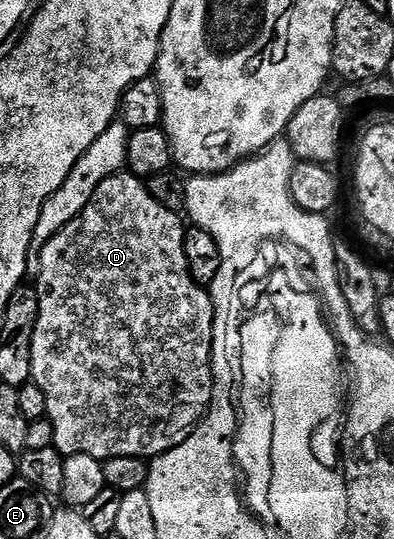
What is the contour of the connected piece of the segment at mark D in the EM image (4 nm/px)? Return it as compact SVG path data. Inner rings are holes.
M120 172L106 178L97 188L93 200L61 232L57 232L45 244L39 254L39 272L37 275L37 293L39 296L39 315L37 328L33 332L31 349L31 382L45 396L47 409L46 421L51 422L51 438L56 450L68 454L93 456L98 462L110 462L125 458L150 460L158 454L172 450L191 435L211 405L213 377L211 378L211 341L217 338L215 320L217 311L211 302L210 293L197 285L187 271L185 260L184 219L178 214L161 208L153 196L149 196L144 179L130 172Z

